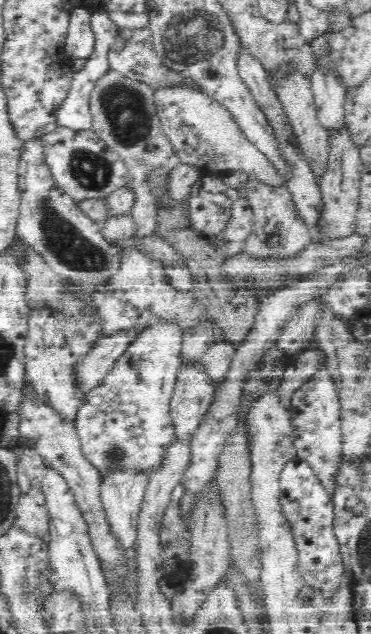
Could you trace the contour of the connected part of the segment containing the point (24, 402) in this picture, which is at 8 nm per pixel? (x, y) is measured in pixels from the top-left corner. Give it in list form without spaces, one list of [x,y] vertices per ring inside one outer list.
[[[34,389],[30,392],[22,393],[17,413],[20,418],[20,436],[16,442],[16,446],[33,449],[44,458],[48,469],[52,468],[56,470],[66,480],[71,492],[75,495],[75,502],[81,509],[83,518],[88,523],[89,534],[91,535],[92,544],[95,547],[95,553],[99,557],[99,561],[115,565],[115,569],[121,573],[121,577],[124,577],[122,554],[120,554],[120,548],[118,548],[116,540],[112,538],[101,502],[100,477],[102,475],[98,473],[96,468],[90,465],[90,462],[84,458],[84,454],[81,452],[81,443],[77,429],[75,428],[75,420],[58,413],[53,405],[40,399],[34,393]]]

